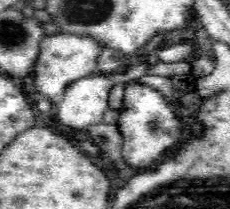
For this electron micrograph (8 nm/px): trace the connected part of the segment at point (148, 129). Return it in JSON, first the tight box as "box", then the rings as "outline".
{"box":[116,82,183,168],"outline":[[[139,82],[125,84],[122,107],[116,125],[123,137],[122,159],[129,166],[143,166],[149,168],[161,158],[161,154],[175,146],[183,136],[183,122],[179,120],[176,107],[170,105],[163,94],[156,89]]]}

